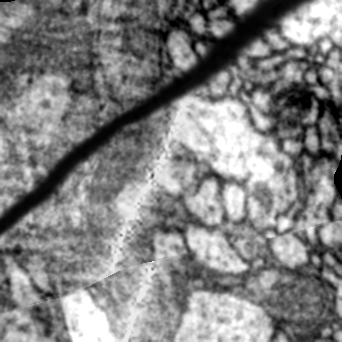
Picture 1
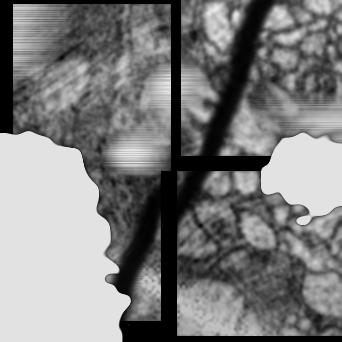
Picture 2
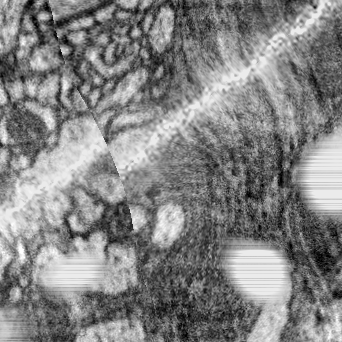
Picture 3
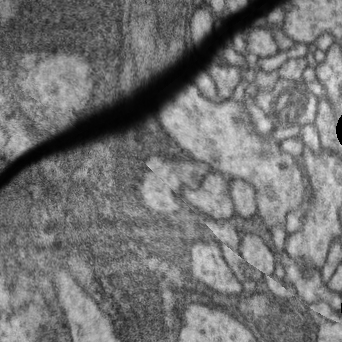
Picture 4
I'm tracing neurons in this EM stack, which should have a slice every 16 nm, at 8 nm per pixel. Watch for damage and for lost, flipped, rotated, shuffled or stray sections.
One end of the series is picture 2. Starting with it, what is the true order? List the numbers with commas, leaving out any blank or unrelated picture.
2, 4, 1, 3

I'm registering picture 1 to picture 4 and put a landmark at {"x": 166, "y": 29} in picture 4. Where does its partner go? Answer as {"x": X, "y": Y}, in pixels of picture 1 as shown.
{"x": 137, "y": 43}

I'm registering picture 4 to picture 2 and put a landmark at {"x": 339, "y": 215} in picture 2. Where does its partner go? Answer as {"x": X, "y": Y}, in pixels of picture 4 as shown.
{"x": 331, "y": 233}

